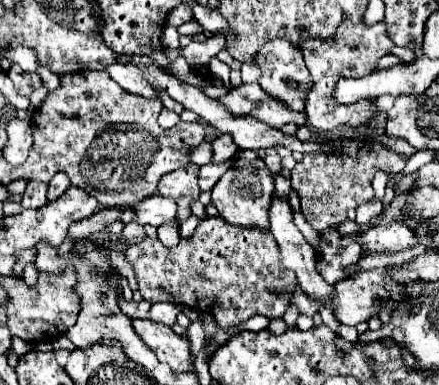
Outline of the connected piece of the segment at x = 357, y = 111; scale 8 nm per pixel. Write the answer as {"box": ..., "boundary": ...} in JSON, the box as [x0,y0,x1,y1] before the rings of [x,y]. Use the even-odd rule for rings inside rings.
{"box":[301,17,393,133],"boundary":[[[343,17],[341,25],[337,27],[337,33],[329,41],[305,41],[305,45],[301,45],[301,53],[305,57],[305,63],[311,73],[311,83],[313,83],[313,87],[309,89],[307,99],[305,99],[305,113],[307,113],[309,125],[315,131],[327,133],[341,125],[359,127],[359,125],[367,125],[375,119],[375,115],[379,113],[375,99],[369,97],[369,99],[357,101],[353,105],[341,105],[341,103],[333,101],[333,85],[337,85],[339,77],[369,75],[373,71],[377,59],[391,53],[391,47],[393,47],[393,41],[389,41],[383,21],[379,21],[375,25],[365,25],[363,21],[351,23],[349,17]]]}

